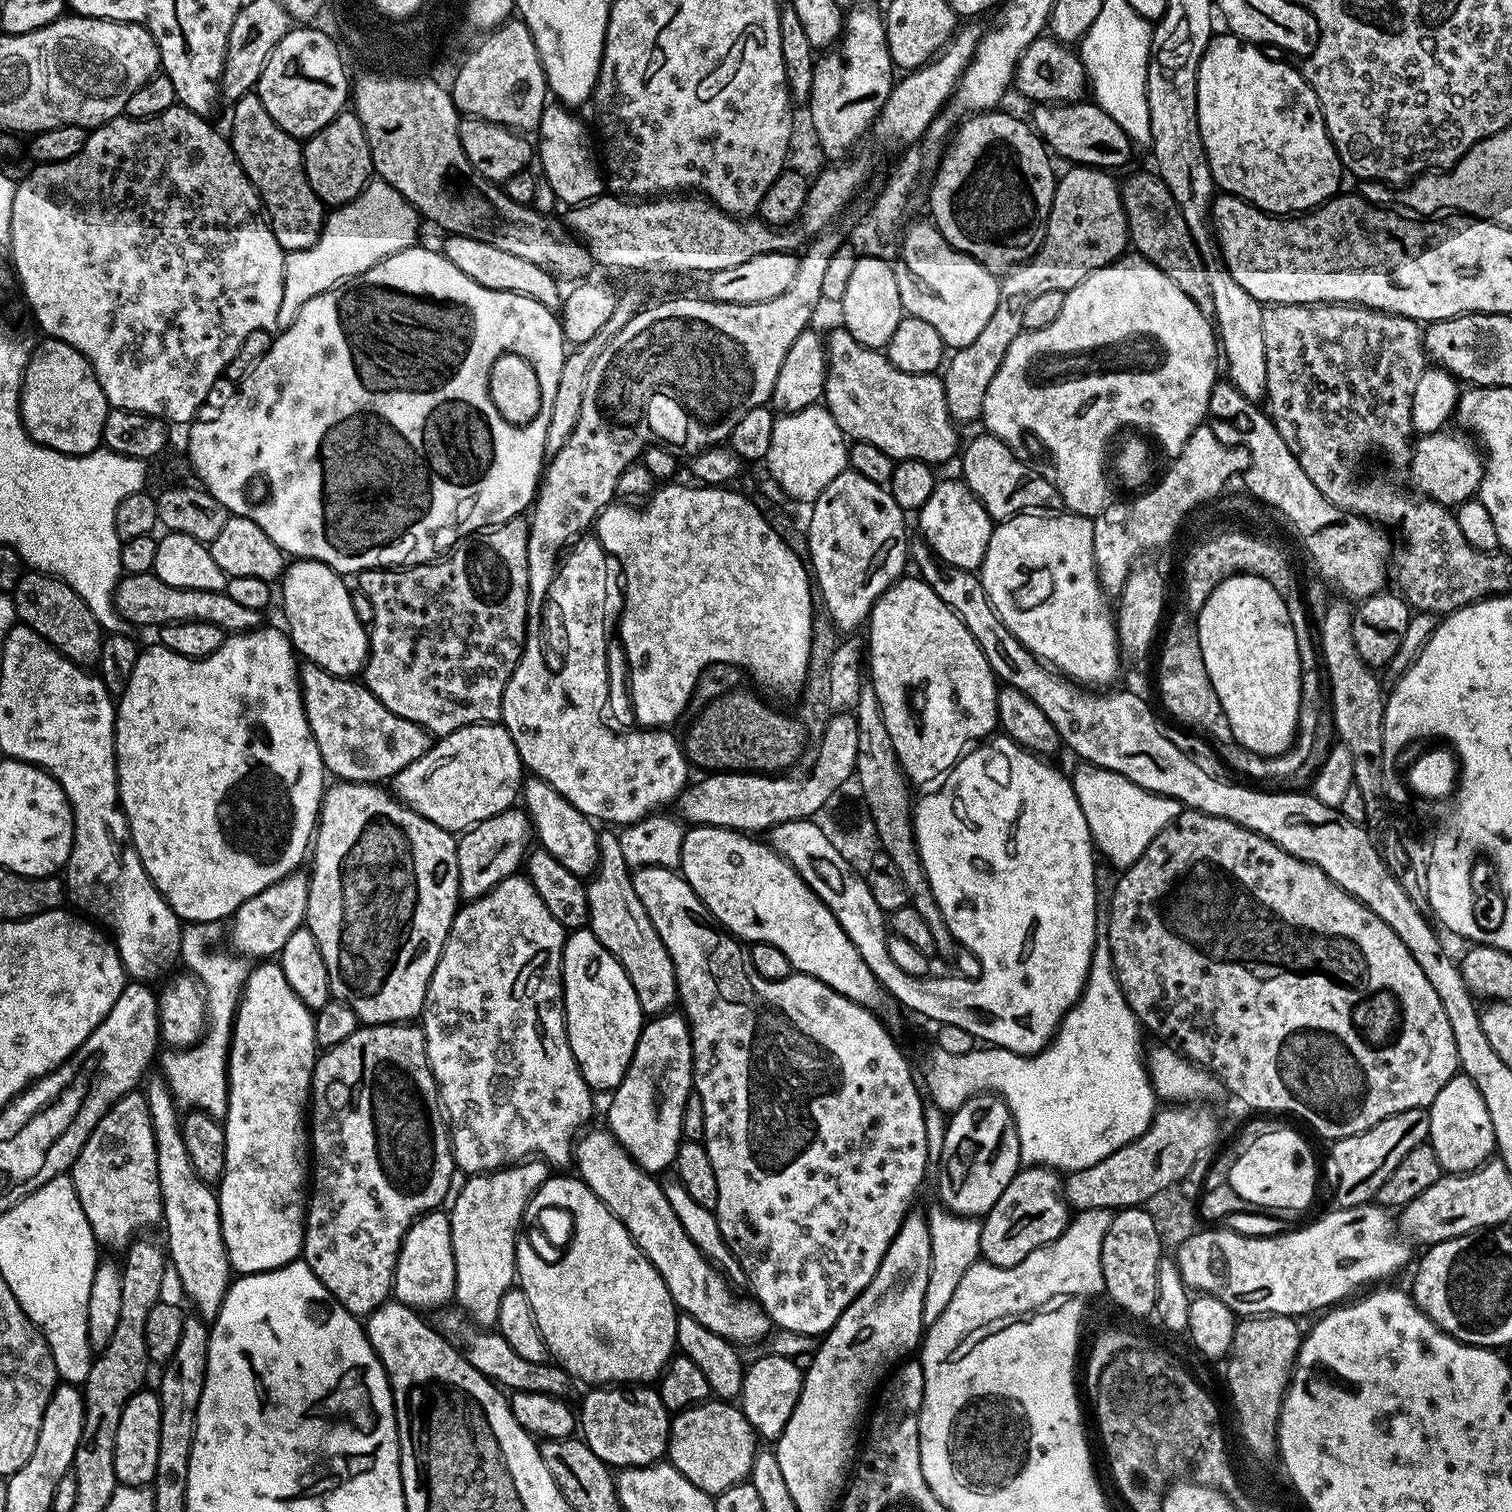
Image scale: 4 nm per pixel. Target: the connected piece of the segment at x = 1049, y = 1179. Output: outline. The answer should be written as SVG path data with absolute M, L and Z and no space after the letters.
M1024 1166L1002 1190L998 1202L982 1217L980 1254L987 1263L999 1268L1018 1266L1022 1258L1054 1242L1070 1223L1070 1209L1064 1200L1062 1176L1055 1168Z

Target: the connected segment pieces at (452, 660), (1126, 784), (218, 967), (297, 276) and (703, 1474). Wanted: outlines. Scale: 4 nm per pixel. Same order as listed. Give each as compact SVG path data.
M523 515L515 516L505 524L497 524L461 539L443 558L426 564L369 568L367 572L359 573L359 591L364 592L366 598L370 598L370 606L374 606L374 618L368 634L368 661L362 669L362 683L376 695L382 706L386 706L386 710L398 714L398 718L422 725L436 738L448 736L454 730L471 724L491 724L500 720L502 694L524 653L524 636L528 633L528 526L529 521Z
M1081 763L1079 767L1076 773L1071 773L1070 779L1082 806L1082 814L1086 814L1086 826L1092 835L1095 851L1101 857L1106 856L1116 870L1128 868L1142 858L1146 846L1158 838L1163 828L1179 818L1182 805L1169 796L1142 790L1142 786L1130 782L1130 778L1114 770L1086 763Z
M189 923L180 933L180 960L185 964L183 967L199 980L207 995L207 1023L202 1037L195 1046L166 1051L168 1053L164 1056L162 1079L172 1091L177 1105L220 1118L228 1110L228 1050L232 1046L232 1022L236 1018L236 1005L242 995L250 968L249 965L244 965L247 963L243 959L233 958L227 951L220 952L216 943L222 940L222 932L216 928L219 927Z
M379 178L369 180L358 198L327 213L314 246L284 253L282 306L278 306L276 328L289 328L300 307L310 298L351 281L353 276L361 276L370 270L370 266L388 256L413 247L417 243L416 231L420 224L420 213L406 197L394 190L394 186Z
M712 1398L693 1408L684 1408L671 1417L668 1425L667 1463L672 1464L698 1490L715 1498L730 1486L751 1477L752 1458L758 1451L758 1437L735 1403Z

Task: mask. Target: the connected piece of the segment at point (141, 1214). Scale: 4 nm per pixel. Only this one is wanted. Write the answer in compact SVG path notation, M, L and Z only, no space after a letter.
M143 1091L126 1093L106 1110L72 1163L70 1175L97 1245L127 1249L137 1234L161 1223L164 1199L158 1186L158 1150Z

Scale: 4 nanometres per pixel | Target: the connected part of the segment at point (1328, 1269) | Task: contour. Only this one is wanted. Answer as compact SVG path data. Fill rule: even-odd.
M1369 1202L1353 1208L1337 1207L1335 1211L1326 1213L1321 1220L1316 1220L1297 1232L1284 1232L1281 1236L1243 1236L1240 1232L1231 1232L1230 1229L1224 1228L1228 1226L1212 1226L1209 1227L1212 1228L1209 1232L1197 1230L1174 1252L1184 1285L1193 1293L1213 1296L1226 1302L1226 1306L1230 1306L1230 1310L1240 1318L1301 1318L1300 1316L1306 1315L1307 1312L1319 1313L1347 1301L1353 1294L1361 1291L1359 1288L1363 1284L1368 1284L1371 1280L1387 1281L1384 1280L1387 1276L1394 1275L1411 1258L1409 1241L1394 1231L1394 1216L1389 1209Z

